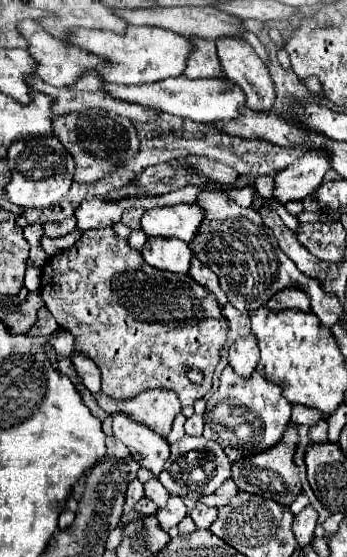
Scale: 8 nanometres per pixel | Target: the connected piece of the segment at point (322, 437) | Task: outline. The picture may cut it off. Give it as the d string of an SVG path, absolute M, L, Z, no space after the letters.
M317 421L313 427L309 427L309 439L313 443L325 443L327 441L327 421Z

